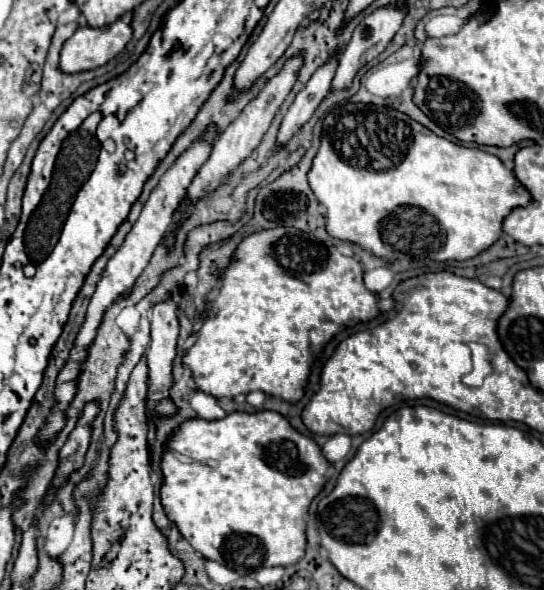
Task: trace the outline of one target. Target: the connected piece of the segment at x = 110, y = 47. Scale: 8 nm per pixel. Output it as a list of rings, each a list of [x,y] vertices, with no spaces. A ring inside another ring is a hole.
[[[118,18],[104,28],[80,26],[66,42],[60,54],[60,70],[74,74],[94,70],[112,60],[132,38],[132,26]]]

